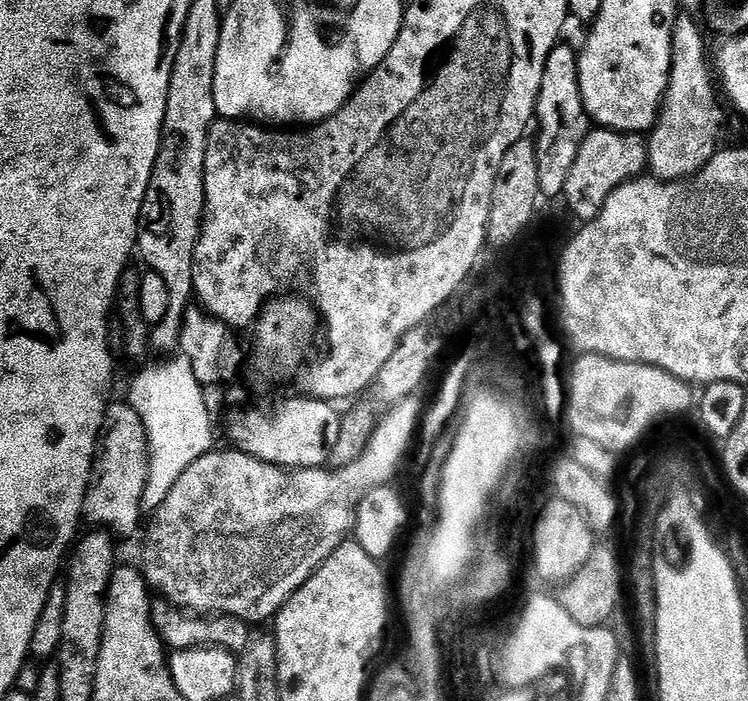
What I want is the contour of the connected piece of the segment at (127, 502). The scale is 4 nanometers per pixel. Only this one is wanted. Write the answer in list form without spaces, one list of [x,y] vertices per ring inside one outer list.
[[[127,402],[109,403],[100,440],[96,443],[96,457],[92,463],[92,473],[88,479],[88,489],[84,495],[83,519],[100,530],[109,533],[132,532],[140,524],[142,517],[142,494],[146,490],[148,477],[148,439],[142,426],[142,418]]]

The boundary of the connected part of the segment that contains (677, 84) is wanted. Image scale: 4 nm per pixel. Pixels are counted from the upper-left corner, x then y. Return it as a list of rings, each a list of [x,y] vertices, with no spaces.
[[[684,14],[677,19],[672,31],[672,74],[668,93],[660,105],[660,117],[656,119],[656,125],[646,136],[648,168],[657,180],[689,180],[697,176],[722,148],[722,96],[710,63],[710,48],[708,52],[708,44],[696,25],[696,19],[692,14]]]

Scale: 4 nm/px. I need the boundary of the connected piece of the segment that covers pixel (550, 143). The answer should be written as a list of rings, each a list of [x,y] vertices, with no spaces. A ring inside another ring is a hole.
[[[567,42],[556,45],[556,49],[546,58],[546,70],[542,74],[542,86],[536,103],[535,123],[540,123],[540,133],[534,136],[538,150],[538,184],[541,197],[563,197],[566,178],[570,178],[570,166],[574,166],[574,158],[578,158],[578,150],[582,150],[582,142],[588,137],[590,131],[590,117],[582,90],[580,89],[580,58],[577,49],[571,48]]]

